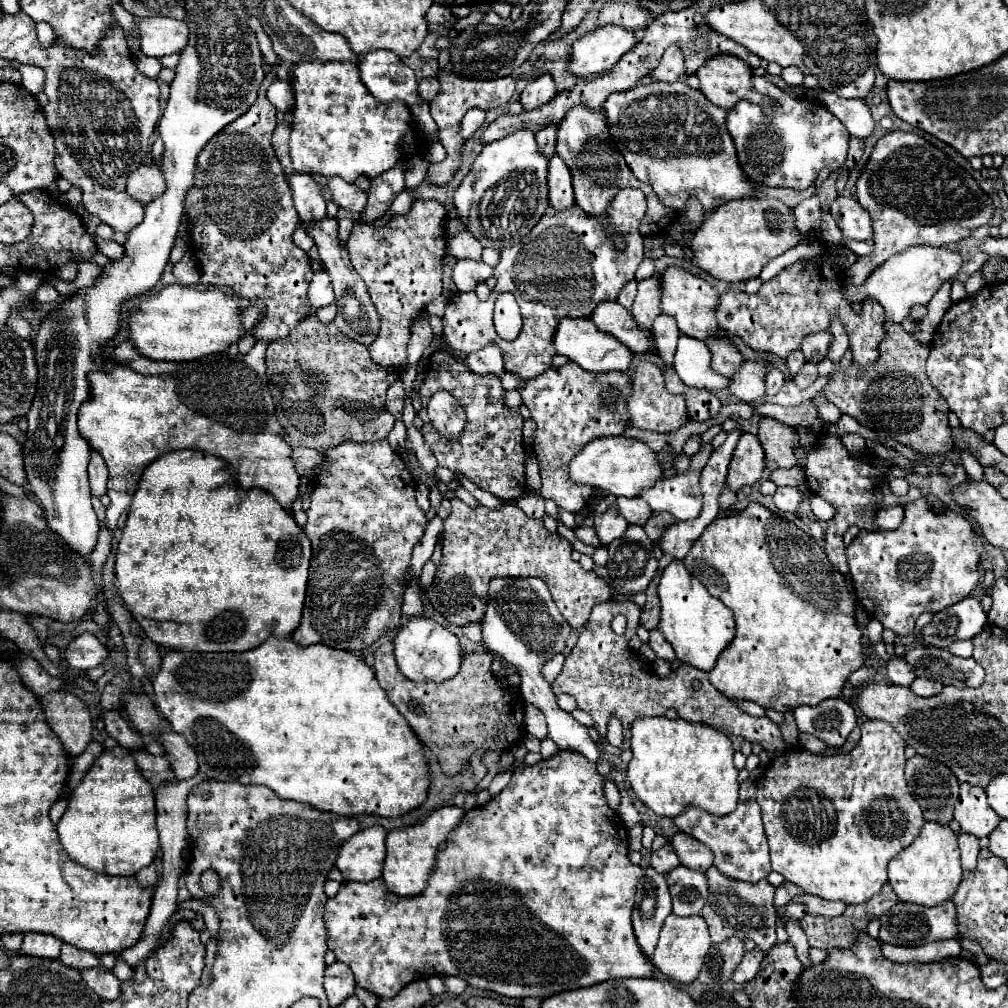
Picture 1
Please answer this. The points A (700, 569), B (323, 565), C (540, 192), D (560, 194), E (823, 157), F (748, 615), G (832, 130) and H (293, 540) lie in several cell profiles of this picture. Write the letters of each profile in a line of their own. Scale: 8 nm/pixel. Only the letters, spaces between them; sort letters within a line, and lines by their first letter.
A F
B
C
D
E G
H

